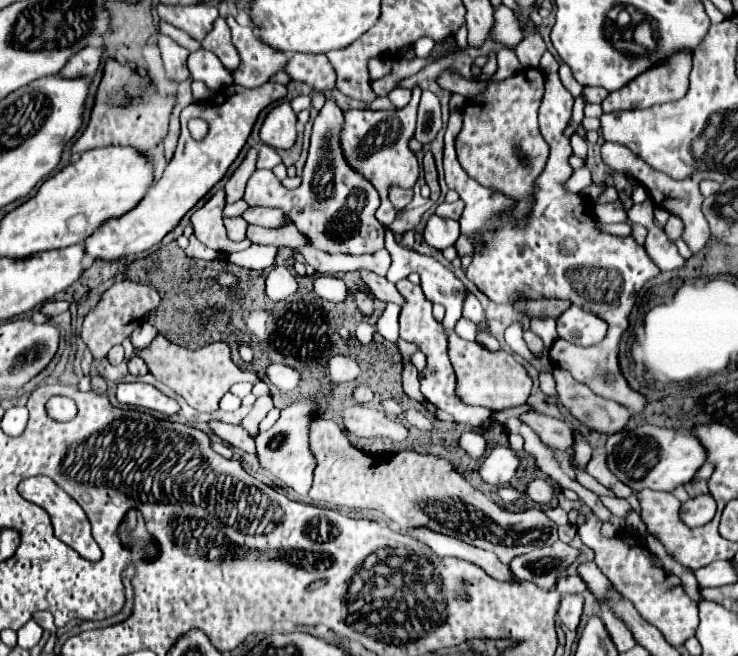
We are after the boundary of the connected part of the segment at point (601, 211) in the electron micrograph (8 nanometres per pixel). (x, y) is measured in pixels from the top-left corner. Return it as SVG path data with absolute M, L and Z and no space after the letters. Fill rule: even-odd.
M621 201L607 203L607 205L595 205L593 213L595 213L597 221L601 221L601 223L625 223L627 221Z

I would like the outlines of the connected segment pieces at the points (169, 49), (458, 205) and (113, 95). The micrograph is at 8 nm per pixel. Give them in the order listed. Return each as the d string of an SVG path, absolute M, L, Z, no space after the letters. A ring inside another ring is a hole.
M159 35L159 51L163 57L163 65L167 71L167 79L181 83L189 79L189 71L187 71L187 55L189 51L179 47L173 39L169 39L167 35Z
M455 201L455 203L441 203L435 211L437 215L443 215L443 217L453 217L453 219L459 219L461 213L463 213L463 201Z
M115 59L107 61L99 91L97 91L95 107L91 111L89 125L83 131L83 135L77 139L73 153L83 153L87 149L95 149L101 145L103 147L105 145L129 145L129 147L135 147L137 151L147 153L167 135L169 113L175 105L175 97L173 95L161 97L163 105L159 105L159 99L157 99L159 95L153 93L155 87L149 83L149 87L147 87L149 95L145 95L145 99L143 99L143 91L141 91L143 81L145 81L145 77L141 77L135 71L127 71L127 67L123 67Z

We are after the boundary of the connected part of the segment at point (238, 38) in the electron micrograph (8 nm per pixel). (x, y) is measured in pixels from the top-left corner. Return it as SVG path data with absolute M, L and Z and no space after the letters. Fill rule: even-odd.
M227 17L231 27L231 41L241 57L239 67L233 71L233 81L247 89L261 87L267 83L275 73L283 71L287 65L287 57L279 51L271 51L259 37L253 33L251 27L239 25L233 17Z

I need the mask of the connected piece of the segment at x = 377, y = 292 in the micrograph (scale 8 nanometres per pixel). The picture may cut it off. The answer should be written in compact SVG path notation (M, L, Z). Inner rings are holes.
M359 271L359 273L361 273L361 279L365 281L365 285L369 287L369 291L371 291L377 299L381 299L381 301L385 301L385 303L395 303L395 305L399 305L399 307L405 305L405 299L401 297L401 293L399 293L399 291L395 289L395 285L389 283L385 277L379 277L379 275L371 273L371 271Z

